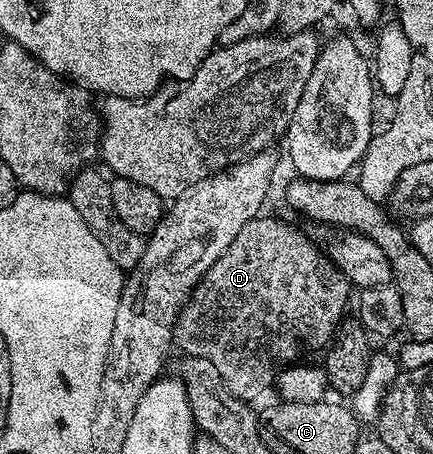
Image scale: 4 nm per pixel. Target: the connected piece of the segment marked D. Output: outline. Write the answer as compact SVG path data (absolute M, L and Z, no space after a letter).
M256 217L248 224L244 224L244 228L240 228L236 240L232 240L232 244L228 244L228 248L222 253L220 260L216 260L216 264L212 264L212 268L208 268L208 272L203 276L201 282L190 293L190 298L186 301L186 306L180 312L178 322L174 326L173 345L177 349L179 346L183 355L208 360L220 371L220 376L224 376L224 384L228 388L228 392L232 392L232 396L243 400L255 400L254 398L260 397L269 386L271 389L275 385L281 370L305 359L302 357L312 353L313 350L320 349L319 351L321 351L335 337L338 324L347 313L346 301L349 298L351 301L352 298L352 287L349 280L334 267L334 263L320 249L319 243L317 246L304 231L297 230L296 227L289 226L288 223L281 222L278 218L266 217Z

